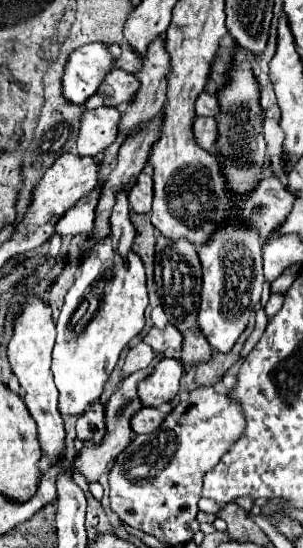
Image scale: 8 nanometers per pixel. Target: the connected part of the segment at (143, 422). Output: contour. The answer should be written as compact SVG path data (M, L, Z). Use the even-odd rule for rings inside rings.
M141 407L133 417L131 417L131 429L133 433L151 433L155 431L161 421L165 419L165 413L161 409L153 409L153 407Z

